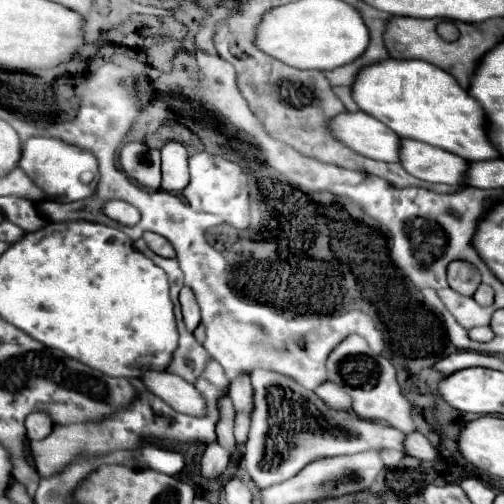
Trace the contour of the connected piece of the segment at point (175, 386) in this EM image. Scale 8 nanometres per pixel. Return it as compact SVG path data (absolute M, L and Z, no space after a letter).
M146 370L142 372L140 380L148 388L148 392L162 398L176 412L202 416L206 408L204 398L198 394L198 390L190 382L182 380L180 376L172 376L166 370Z

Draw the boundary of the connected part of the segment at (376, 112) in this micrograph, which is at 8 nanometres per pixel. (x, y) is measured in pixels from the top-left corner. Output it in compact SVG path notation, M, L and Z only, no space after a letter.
M386 58L380 62L368 64L360 68L352 84L352 100L362 112L376 116L376 120L382 120L382 124L394 130L400 138L412 138L412 140L426 142L430 146L438 146L456 156L464 156L464 160L468 162L494 159L498 156L498 152L494 150L494 146L490 146L486 138L484 112L480 104L474 98L470 98L468 92L460 88L448 72L436 68L434 64L428 64L422 60L396 60L396 58Z

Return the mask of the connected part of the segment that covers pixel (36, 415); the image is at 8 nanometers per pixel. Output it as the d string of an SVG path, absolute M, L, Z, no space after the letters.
M32 412L30 416L26 416L26 436L30 440L46 438L52 432L52 426L54 422L46 412Z

